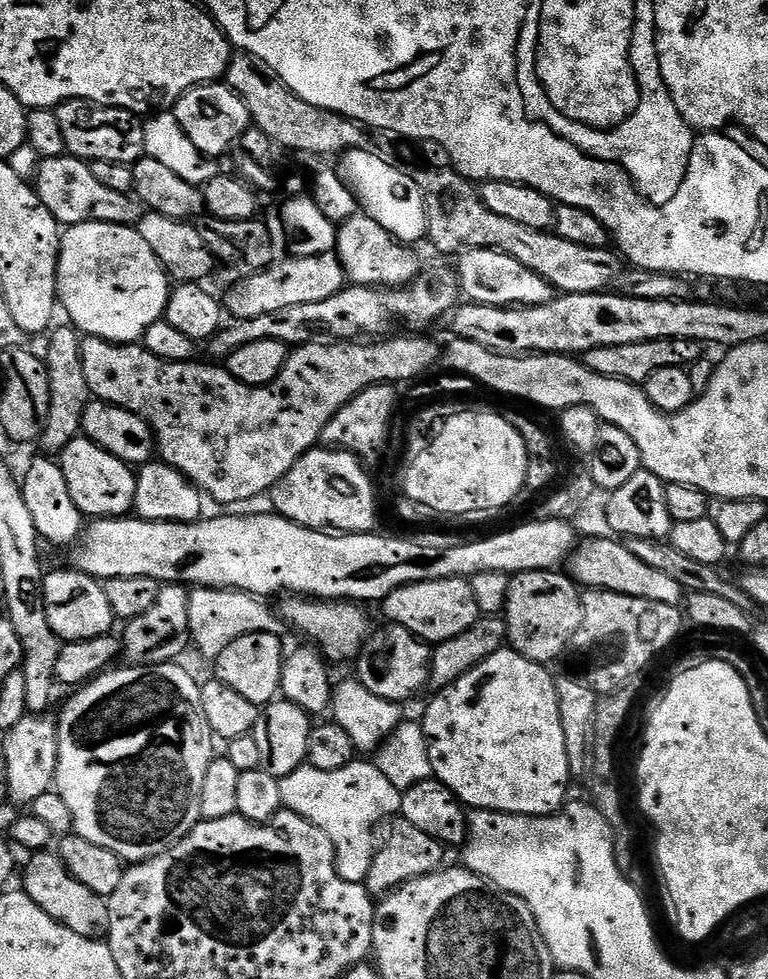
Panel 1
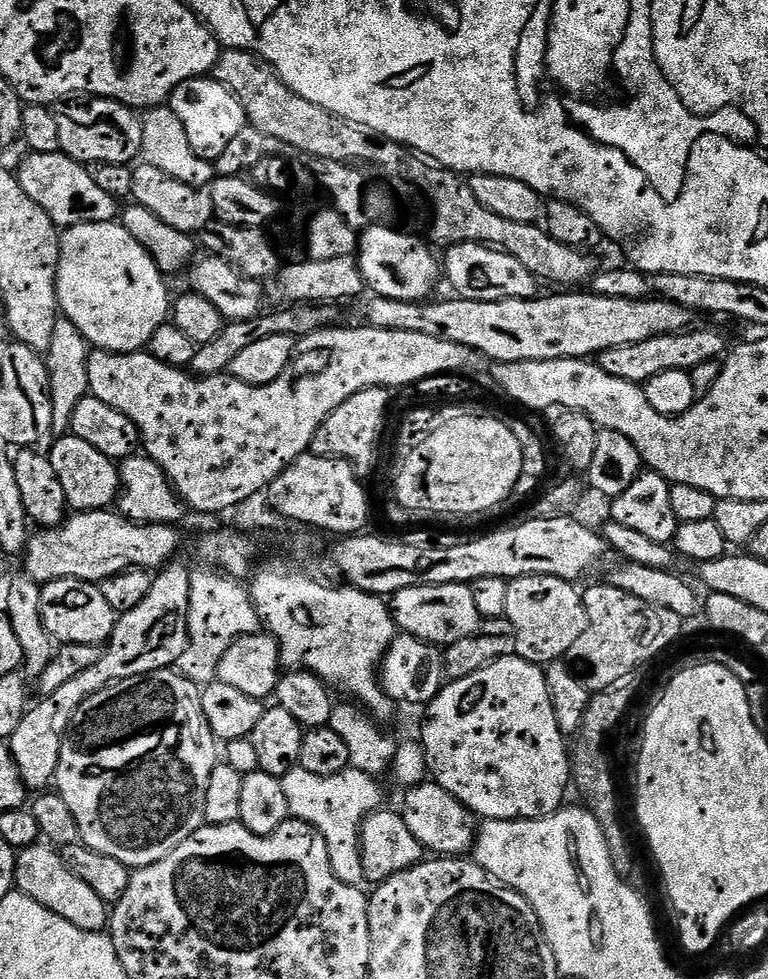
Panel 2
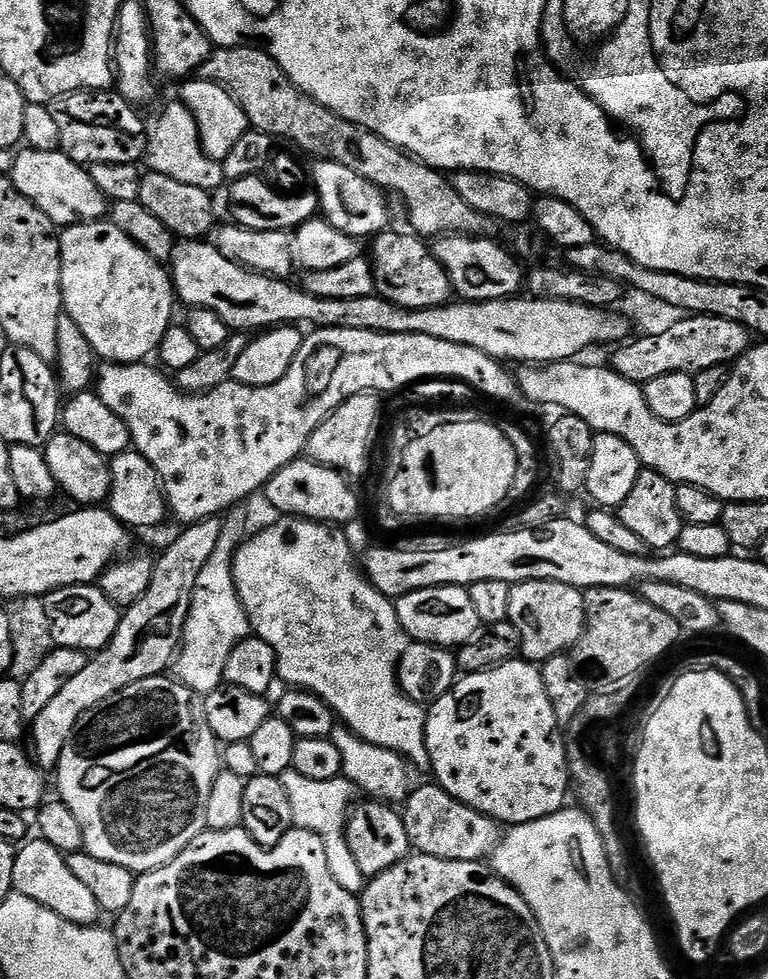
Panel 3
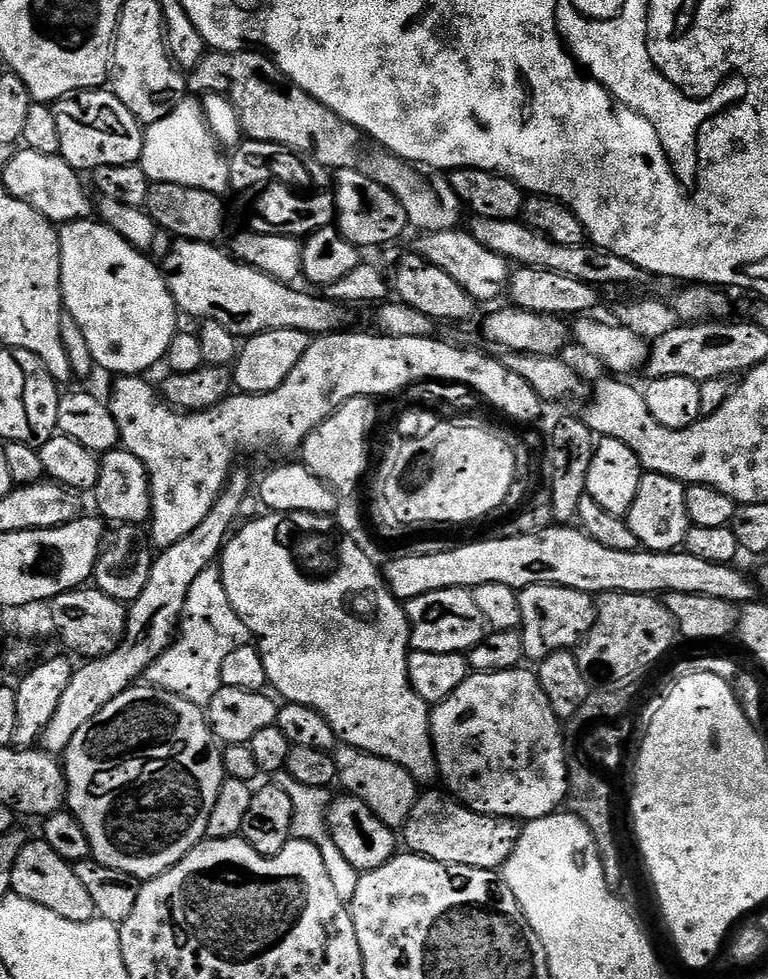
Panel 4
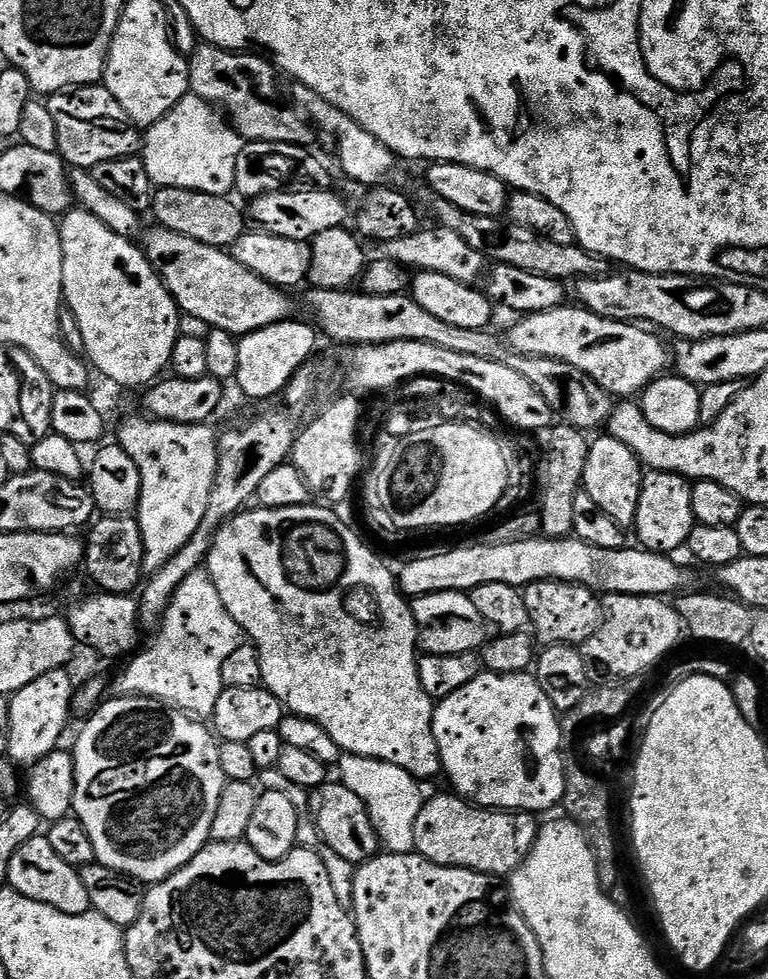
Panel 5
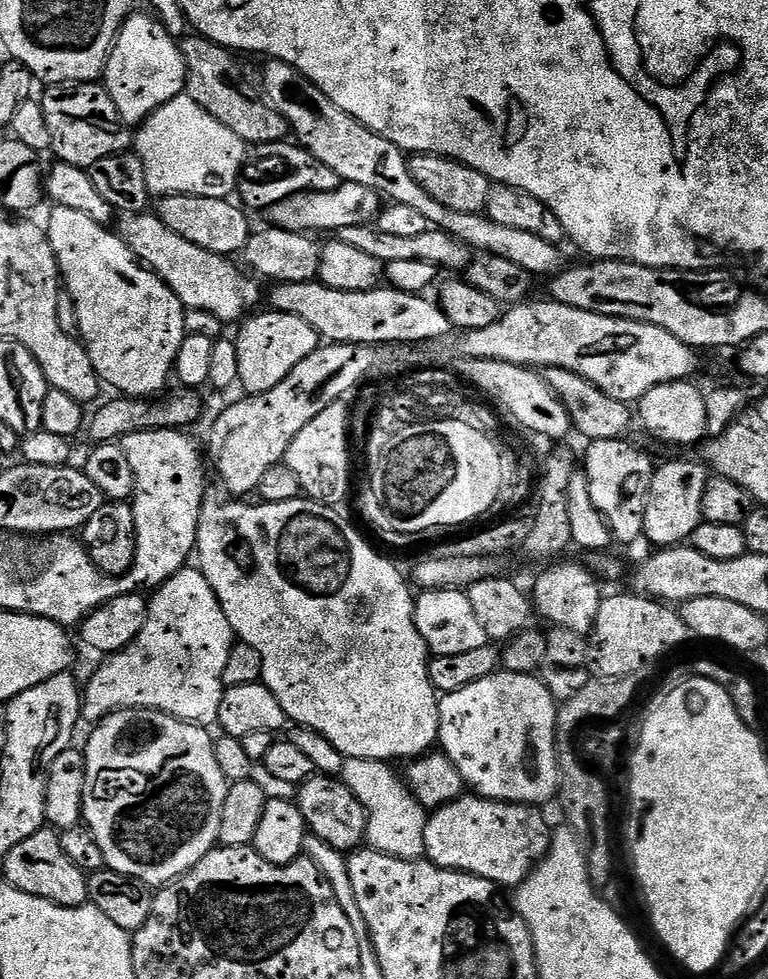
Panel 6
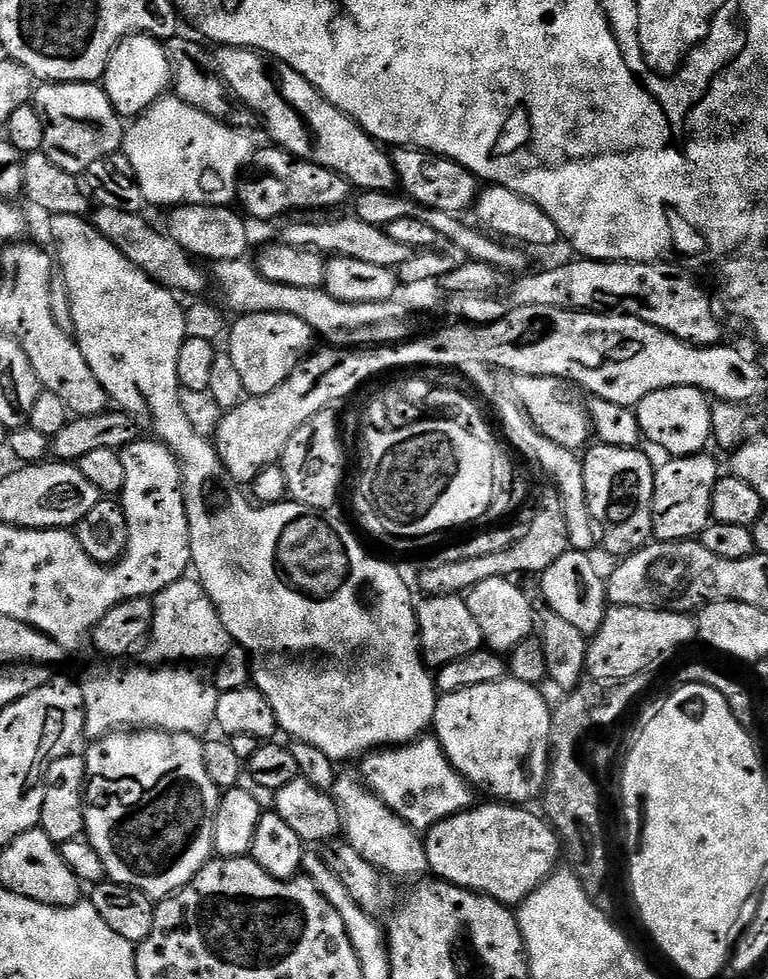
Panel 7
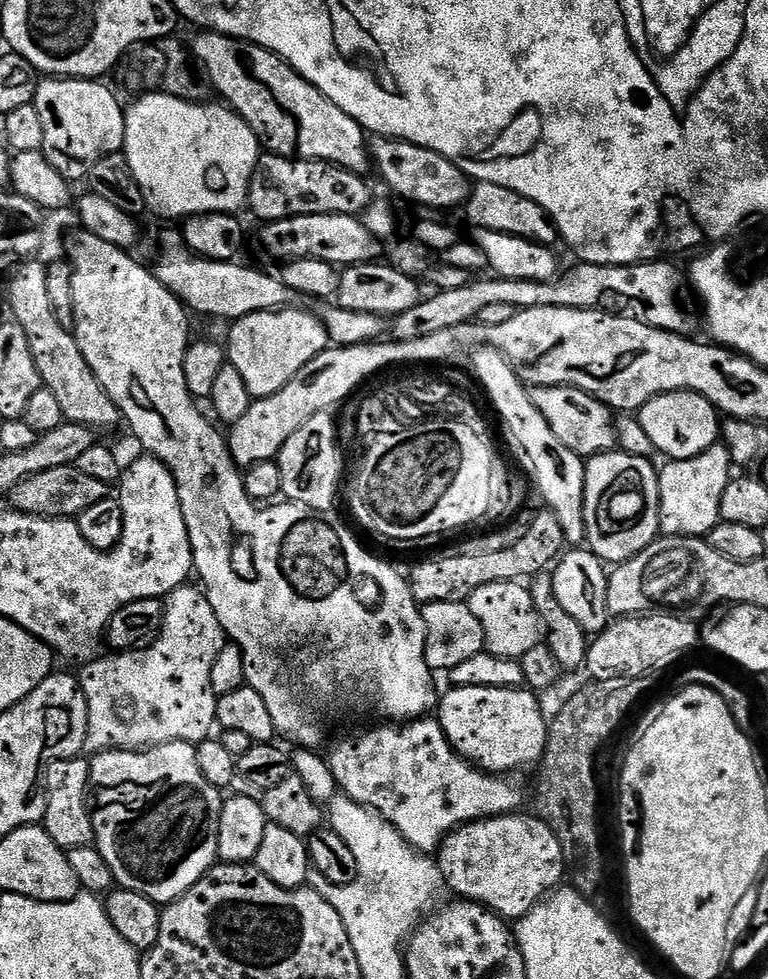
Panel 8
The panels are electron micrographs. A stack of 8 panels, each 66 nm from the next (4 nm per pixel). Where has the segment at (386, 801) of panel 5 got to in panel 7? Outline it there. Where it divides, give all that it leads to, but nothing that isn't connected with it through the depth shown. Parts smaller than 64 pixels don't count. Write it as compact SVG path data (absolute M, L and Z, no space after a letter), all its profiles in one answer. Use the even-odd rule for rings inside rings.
M353 773L337 775L335 786L330 791L344 813L342 820L345 839L354 850L358 850L358 854L375 868L380 868L397 879L400 877L412 880L423 877L428 872L428 859L421 835Z

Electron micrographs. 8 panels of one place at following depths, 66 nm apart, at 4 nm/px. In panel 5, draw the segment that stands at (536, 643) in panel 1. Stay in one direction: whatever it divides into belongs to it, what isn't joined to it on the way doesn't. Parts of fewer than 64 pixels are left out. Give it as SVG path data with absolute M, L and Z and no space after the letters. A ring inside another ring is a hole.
M537 580L536 583L527 585L523 589L528 623L535 639L541 645L550 644L575 644L582 646L598 630L602 615L602 600L592 589L581 584L568 584L564 580Z

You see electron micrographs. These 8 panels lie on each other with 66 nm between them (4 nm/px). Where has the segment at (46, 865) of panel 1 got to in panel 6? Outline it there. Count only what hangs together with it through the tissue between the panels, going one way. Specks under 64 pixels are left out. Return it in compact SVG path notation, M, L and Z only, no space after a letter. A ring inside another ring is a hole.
M48 826L30 834L26 842L18 842L18 846L10 850L10 858L6 858L2 876L18 890L34 894L63 908L80 908L83 904L89 903L88 876L78 866L74 866L70 858L62 854L59 835Z

